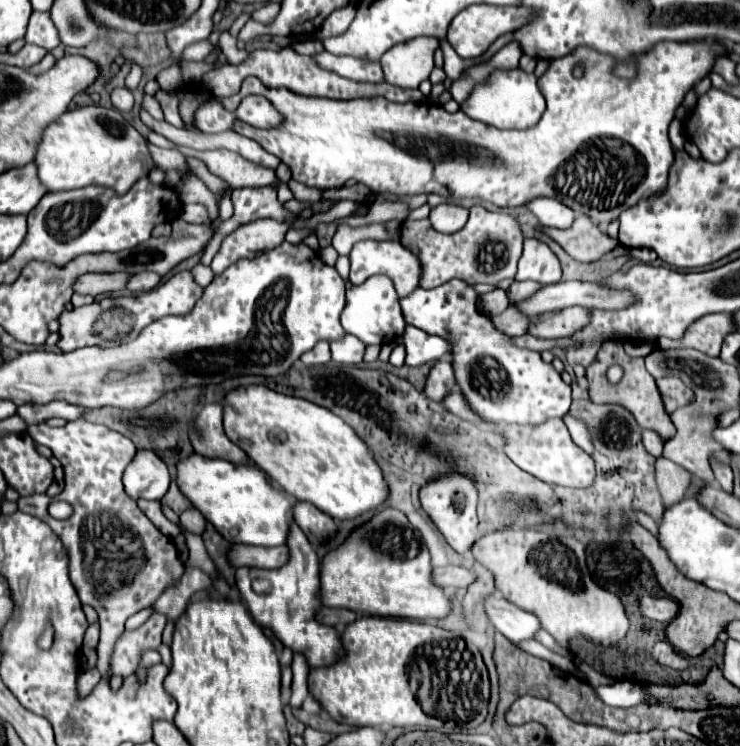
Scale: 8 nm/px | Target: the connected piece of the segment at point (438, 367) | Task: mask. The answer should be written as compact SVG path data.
M436 361L426 377L426 387L424 387L426 397L430 397L432 401L442 401L444 395L454 389L456 389L456 383L454 383L452 365L448 361Z

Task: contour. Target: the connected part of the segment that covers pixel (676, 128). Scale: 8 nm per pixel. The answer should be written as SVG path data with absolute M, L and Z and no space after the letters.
M674 119L670 123L670 143L672 143L674 149L682 149L684 141L686 141L686 137L684 137L684 125L682 125L682 121Z

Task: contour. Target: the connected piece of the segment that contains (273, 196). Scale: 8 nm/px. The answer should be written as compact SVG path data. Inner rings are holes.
M274 185L258 189L236 189L232 191L232 203L234 203L234 214L228 221L222 221L218 225L214 237L202 253L200 263L203 265L211 264L224 238L236 230L236 227L264 217L272 217L278 221L296 217L294 213L286 211L280 205Z

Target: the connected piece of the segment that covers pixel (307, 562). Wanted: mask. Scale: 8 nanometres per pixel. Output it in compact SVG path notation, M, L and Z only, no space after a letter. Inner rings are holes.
M290 521L290 537L286 541L290 549L290 561L282 565L282 569L254 569L254 567L240 567L236 571L236 585L242 593L242 599L252 615L252 619L258 625L270 627L276 637L290 647L292 651L300 651L306 655L310 667L322 667L338 661L342 657L342 645L336 629L320 625L314 619L316 609L320 609L320 581L318 581L318 571L320 571L320 559L312 545L308 543L306 535L294 521ZM254 579L268 579L270 581L270 591L260 595L252 591L252 581Z

